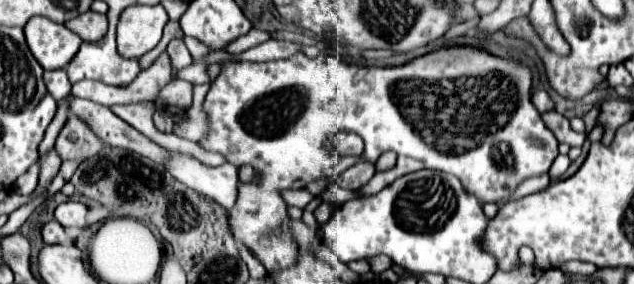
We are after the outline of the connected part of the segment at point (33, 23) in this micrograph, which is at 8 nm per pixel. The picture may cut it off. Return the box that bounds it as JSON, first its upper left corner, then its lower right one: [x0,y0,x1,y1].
[24,17,82,71]

